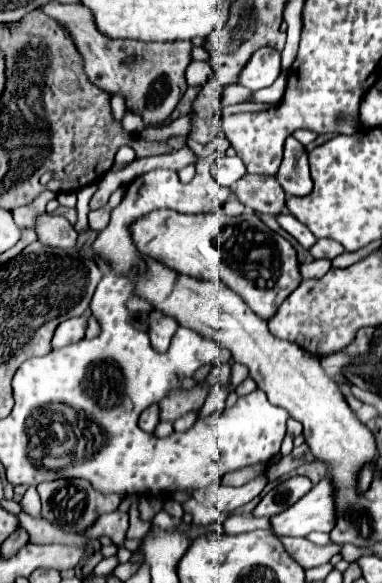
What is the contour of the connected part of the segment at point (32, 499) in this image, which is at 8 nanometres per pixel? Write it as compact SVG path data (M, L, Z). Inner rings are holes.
M30 486L28 490L26 490L26 494L24 494L24 498L22 498L22 508L24 508L24 512L28 512L28 514L32 514L32 516L40 516L40 496L38 496L38 492L36 492L36 488L34 486Z

